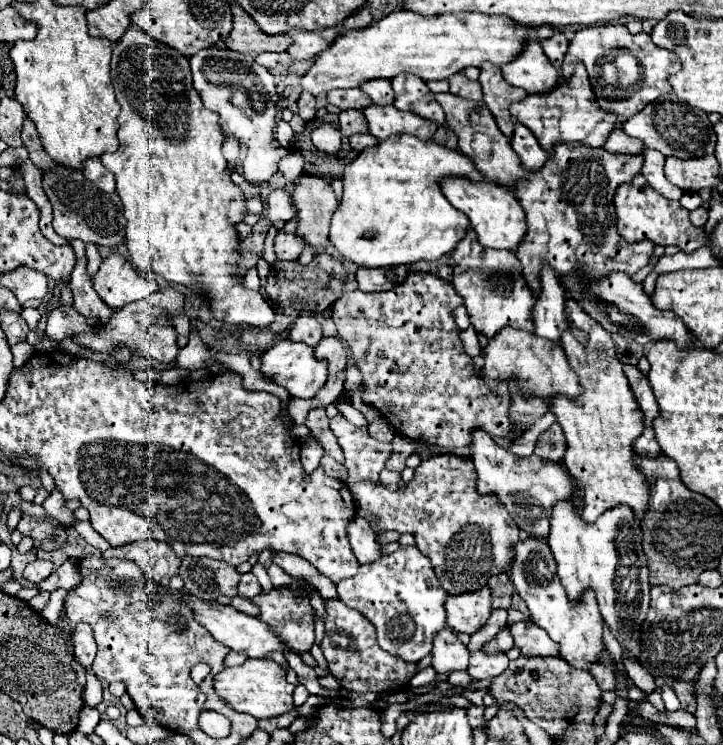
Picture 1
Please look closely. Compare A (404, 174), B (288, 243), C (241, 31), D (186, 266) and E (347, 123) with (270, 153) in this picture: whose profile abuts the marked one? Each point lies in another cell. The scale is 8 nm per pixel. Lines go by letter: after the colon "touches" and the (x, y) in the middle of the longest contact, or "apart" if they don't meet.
A: apart
B: apart
C: touches (236, 51)
D: touches (202, 101)
E: apart

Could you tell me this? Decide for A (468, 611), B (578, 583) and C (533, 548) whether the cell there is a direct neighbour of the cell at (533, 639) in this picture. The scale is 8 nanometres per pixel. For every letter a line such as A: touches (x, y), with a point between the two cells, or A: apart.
A: apart
B: apart
C: touches (547, 635)

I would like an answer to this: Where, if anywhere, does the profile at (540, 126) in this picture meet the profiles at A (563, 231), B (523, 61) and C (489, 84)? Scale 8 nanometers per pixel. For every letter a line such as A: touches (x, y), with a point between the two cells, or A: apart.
A: touches (574, 142)
B: touches (546, 91)
C: touches (511, 104)

